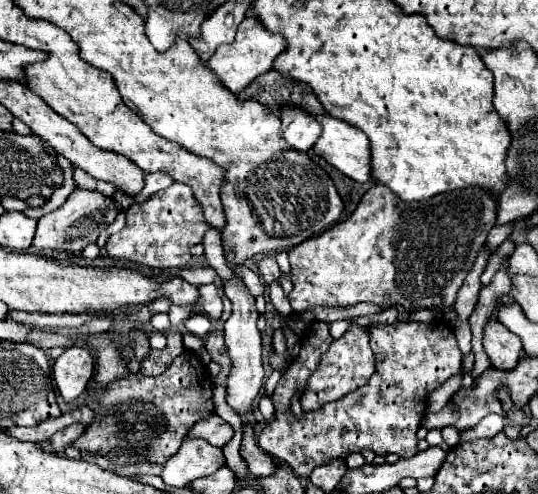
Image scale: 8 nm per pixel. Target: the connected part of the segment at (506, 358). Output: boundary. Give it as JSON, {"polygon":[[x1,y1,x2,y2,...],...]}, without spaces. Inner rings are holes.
{"polygon":[[488,319,484,325,484,349,498,369,512,369,520,355,522,355,522,343,514,333,510,333,504,325,500,325,496,319]]}

